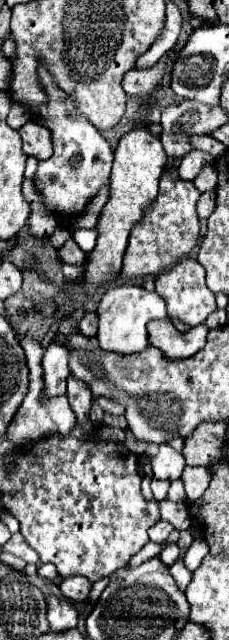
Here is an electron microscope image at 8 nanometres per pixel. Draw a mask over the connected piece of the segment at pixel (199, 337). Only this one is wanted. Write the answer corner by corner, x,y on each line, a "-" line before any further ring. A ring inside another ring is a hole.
158,319
148,323
148,341
152,347
158,347
170,359
186,359
196,355
206,345
208,327
196,325
190,331
182,333
174,327
170,319

